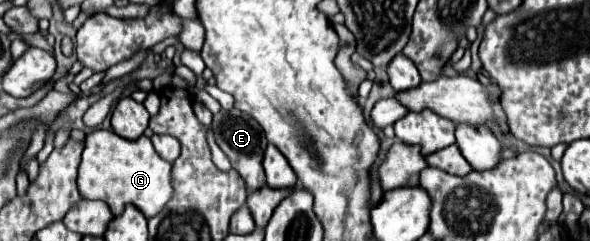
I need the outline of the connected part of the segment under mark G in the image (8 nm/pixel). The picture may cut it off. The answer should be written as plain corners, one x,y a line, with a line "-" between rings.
96,129
84,139
82,163
78,169
78,191
86,199
100,199
108,203
112,215
120,215
124,205
132,203
150,219
162,211
172,195
170,169
172,165
160,159
146,135
138,137
136,141
128,141
118,137
114,131

